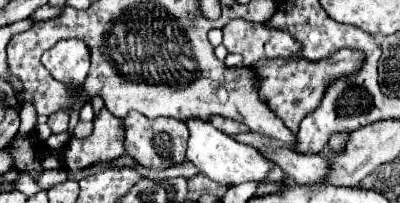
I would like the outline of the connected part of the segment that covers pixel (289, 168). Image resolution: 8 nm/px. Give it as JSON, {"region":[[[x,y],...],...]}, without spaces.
{"region":[[[253,132],[235,134],[233,138],[241,144],[247,144],[247,146],[261,150],[271,162],[275,162],[297,184],[323,182],[327,172],[329,172],[329,164],[327,164],[325,154],[299,154],[287,146],[279,146],[277,142],[273,142],[267,136],[259,136]]]}

